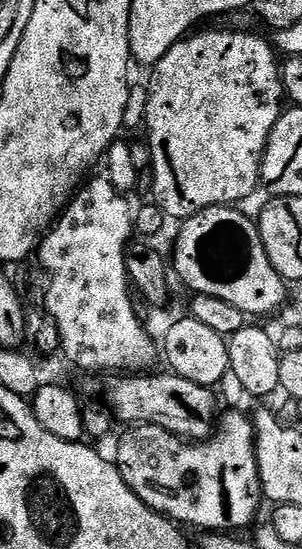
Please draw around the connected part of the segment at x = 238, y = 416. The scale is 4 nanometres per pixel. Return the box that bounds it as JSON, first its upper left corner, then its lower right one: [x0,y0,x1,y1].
[114,410,262,532]

